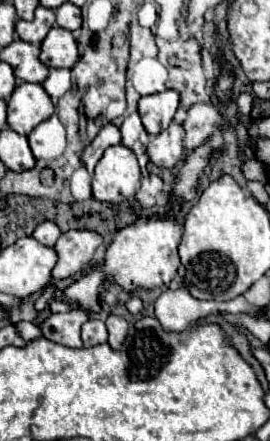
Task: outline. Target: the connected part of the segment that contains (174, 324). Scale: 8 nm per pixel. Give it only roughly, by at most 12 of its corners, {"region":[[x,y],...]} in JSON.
{"region":[[184,287],[156,299],[164,331],[184,331],[210,313],[246,313],[248,303],[198,301]]}

